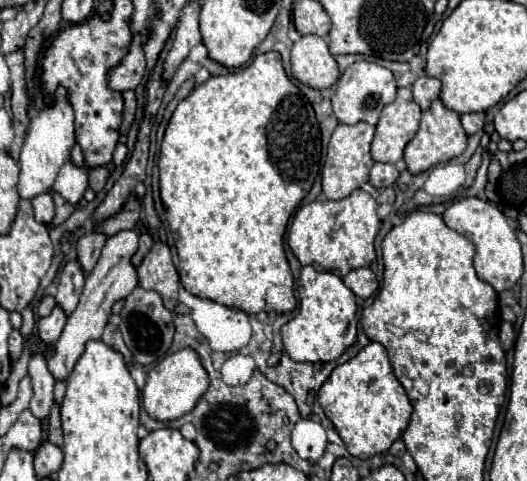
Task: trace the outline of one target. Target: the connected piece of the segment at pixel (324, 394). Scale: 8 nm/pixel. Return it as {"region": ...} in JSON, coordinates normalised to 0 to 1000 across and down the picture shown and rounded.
{"region":[[[698,713],[672,746],[641,759],[607,805],[603,838],[638,888],[664,946],[679,954],[732,942],[740,925],[763,909],[782,863],[778,830],[751,788],[736,734],[721,713]]]}

